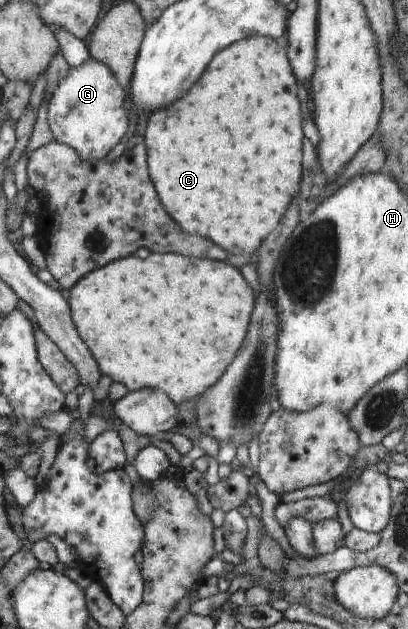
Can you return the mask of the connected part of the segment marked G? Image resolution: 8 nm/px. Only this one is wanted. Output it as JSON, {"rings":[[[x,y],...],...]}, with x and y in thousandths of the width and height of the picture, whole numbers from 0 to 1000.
{"rings":[[[221,92],[199,108],[172,107],[164,124],[142,134],[142,140],[120,157],[115,188],[132,224],[179,234],[201,254],[216,258],[255,254],[309,213],[314,203],[314,188],[304,172],[309,154],[309,143],[287,132],[284,119],[245,97]]]}

